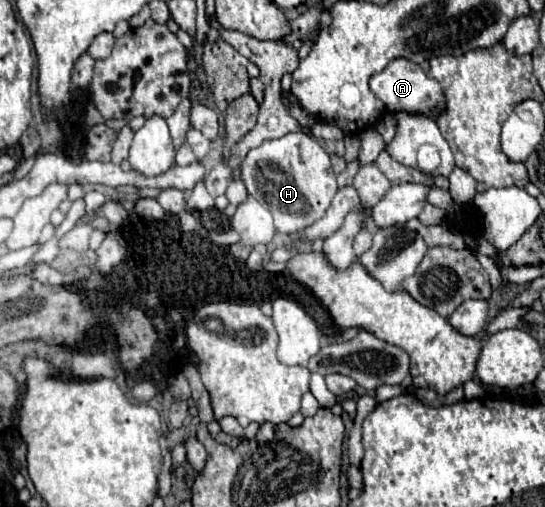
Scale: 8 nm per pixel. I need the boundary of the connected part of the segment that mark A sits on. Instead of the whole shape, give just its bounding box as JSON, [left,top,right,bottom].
[369,59,445,119]

